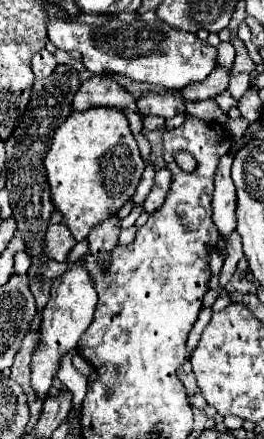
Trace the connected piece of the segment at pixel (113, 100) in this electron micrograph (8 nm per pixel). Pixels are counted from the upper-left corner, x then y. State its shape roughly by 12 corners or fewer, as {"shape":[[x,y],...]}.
{"shape":[[111,75],[81,83],[73,111],[91,107],[129,107],[131,97]]}

